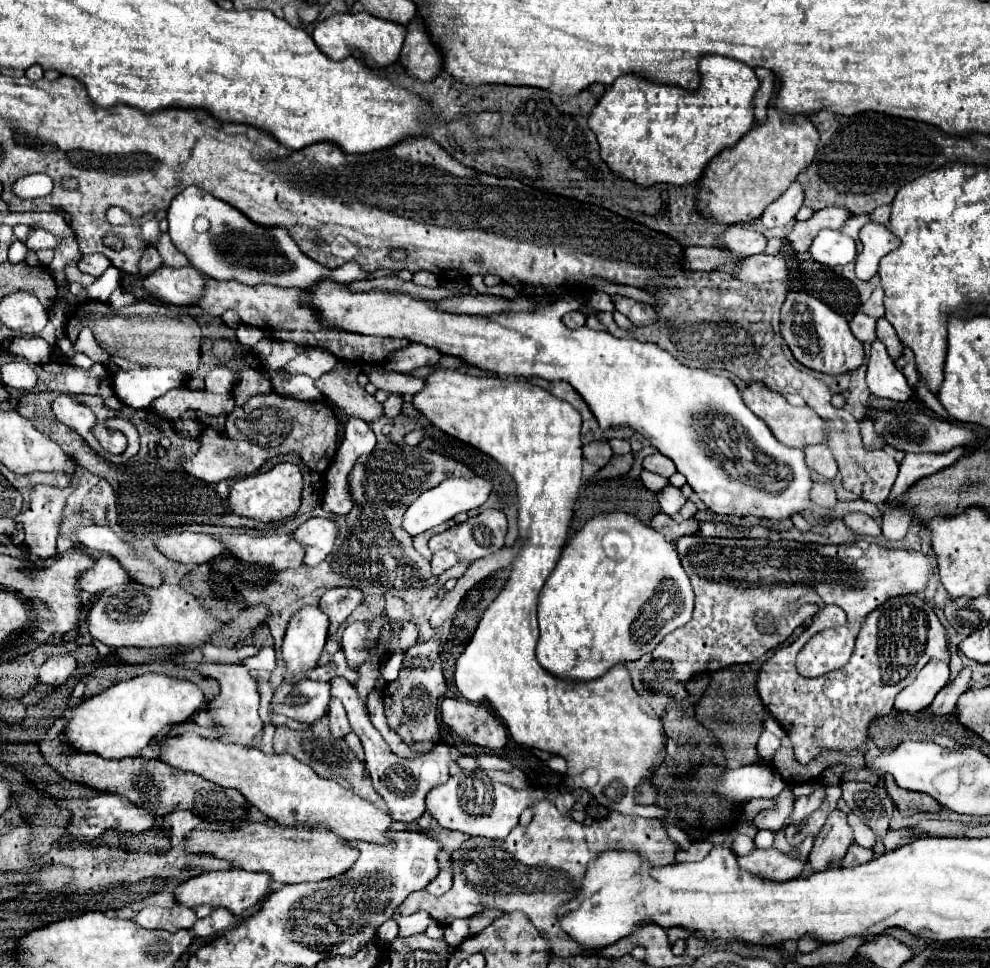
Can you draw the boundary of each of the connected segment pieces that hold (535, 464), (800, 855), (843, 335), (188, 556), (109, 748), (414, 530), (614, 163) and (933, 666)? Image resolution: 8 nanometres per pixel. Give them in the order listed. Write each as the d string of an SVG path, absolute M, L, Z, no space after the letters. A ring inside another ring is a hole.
M438 370L430 374L426 378L426 388L414 396L414 404L428 416L428 420L436 428L458 440L464 440L466 444L472 444L474 448L480 448L484 454L502 464L514 478L518 488L518 536L522 540L522 546L518 550L518 556L512 560L512 572L506 586L490 604L490 610L486 610L486 614L482 616L470 644L456 660L458 690L466 700L474 704L490 706L490 710L502 720L502 724L506 724L510 736L518 744L562 756L568 762L570 788L586 788L602 806L630 814L634 786L644 774L652 772L652 764L658 760L660 748L664 746L664 728L658 716L654 714L650 704L632 688L630 674L624 664L612 666L604 676L596 680L576 682L558 680L554 674L540 666L534 654L538 638L538 594L562 554L560 548L564 548L570 534L574 506L584 486L580 414L568 402L530 382L518 382L514 378L478 378L460 370ZM590 768L596 770L596 780L592 782L592 786L588 774Z
M806 836L794 846L794 854L784 854L782 850L754 850L750 856L738 858L738 866L752 876L760 876L770 882L788 882L800 878L806 868L806 858L814 846L816 836Z
M788 292L780 310L780 332L794 358L806 368L824 374L844 374L864 362L862 342L850 332L846 318L808 292Z
M182 532L182 534L164 536L154 544L162 554L182 564L204 564L228 552L220 542L220 538L212 534Z
M148 672L132 680L118 682L74 708L66 726L66 736L68 742L82 752L96 752L104 758L120 760L140 754L152 738L160 734L160 730L188 722L202 706L204 692L194 682Z
M448 478L446 482L440 482L438 486L426 490L414 504L410 504L410 508L404 514L404 530L410 536L416 536L438 524L444 524L460 512L468 512L472 508L482 506L486 502L490 490L492 490L492 484L484 478Z
M708 54L698 60L700 84L696 90L684 90L680 86L666 86L646 80L640 74L620 76L612 86L606 88L600 102L590 114L590 128L598 136L602 160L612 172L622 174L636 184L652 186L668 182L674 186L690 184L702 178L708 162L720 154L722 148L736 144L754 124L754 96L760 88L760 80L754 70L734 58Z
M930 660L920 670L918 678L896 696L894 708L898 712L908 712L908 714L928 708L928 704L932 704L936 692L940 692L946 686L948 678L950 678L948 664L940 662L940 660Z

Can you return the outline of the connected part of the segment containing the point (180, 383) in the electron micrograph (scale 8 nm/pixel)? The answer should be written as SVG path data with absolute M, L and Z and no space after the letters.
M134 364L128 370L114 372L114 394L132 408L148 408L156 398L168 390L184 388L188 376L176 368L144 368Z

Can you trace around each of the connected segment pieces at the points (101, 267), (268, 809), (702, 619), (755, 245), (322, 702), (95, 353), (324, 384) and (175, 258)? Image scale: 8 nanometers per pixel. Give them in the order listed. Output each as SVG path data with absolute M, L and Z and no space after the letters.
M88 254L88 256L82 256L82 260L78 262L78 268L86 274L92 274L92 276L100 276L112 262L104 256L104 254Z
M194 732L174 736L160 746L160 760L184 772L194 772L212 780L224 788L236 788L244 798L264 812L270 820L282 826L294 824L326 824L334 834L346 840L364 840L386 844L388 832L394 826L392 816L382 812L368 800L354 796L352 790L340 784L320 778L310 766L302 764L290 754L264 754L260 748L248 748L242 744L226 744L218 738L202 738Z
M684 536L676 542L676 550L680 554L682 566L692 582L692 588L696 592L696 606L692 620L664 636L664 640L654 648L652 658L654 660L666 660L672 664L674 678L688 682L696 678L698 674L716 672L720 668L728 668L732 664L746 664L754 662L760 656L764 656L774 646L780 646L798 626L806 621L808 616L818 612L818 604L804 604L794 616L782 620L782 608L784 602L802 598L810 590L814 590L824 604L836 604L848 614L848 622L844 626L818 632L816 638L812 638L798 656L798 670L804 676L822 676L832 670L842 668L852 652L856 636L866 620L866 616L880 604L884 604L888 598L904 596L904 594L918 594L926 588L936 558L930 558L924 552L914 550L890 550L882 548L878 544L868 544L866 540L858 540L852 544L840 544L840 546L820 546L820 544L802 544L802 542L772 542L772 540L732 540L732 538L704 538L704 536Z
M752 224L742 226L728 226L728 230L724 230L722 234L722 246L730 248L736 256L754 256L766 250L768 246L768 238L756 230Z
M300 680L298 684L284 682L274 692L270 708L276 714L284 714L292 720L312 726L314 722L326 716L328 700L330 700L328 682L314 682L314 680Z
M88 326L82 328L78 340L74 342L74 348L76 348L76 352L86 354L86 356L90 356L94 362L100 362L100 364L104 364L104 362L108 362L108 360L112 358L110 352L104 350L104 348L96 342L96 338L94 338L94 334L92 334L92 330L90 330Z
M338 362L332 368L332 372L316 380L316 386L344 414L356 416L364 422L378 420L384 416L384 406L374 396L370 396L362 386L358 386L356 382L358 374L360 374L360 366Z
M160 234L156 250L160 252L160 258L162 258L164 266L172 266L172 268L188 266L188 258L180 250L176 250L176 246L170 242L168 234Z

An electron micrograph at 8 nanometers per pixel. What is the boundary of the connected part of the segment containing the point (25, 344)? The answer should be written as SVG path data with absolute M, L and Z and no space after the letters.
M18 336L12 340L8 350L32 364L44 364L52 360L52 346L40 336Z

